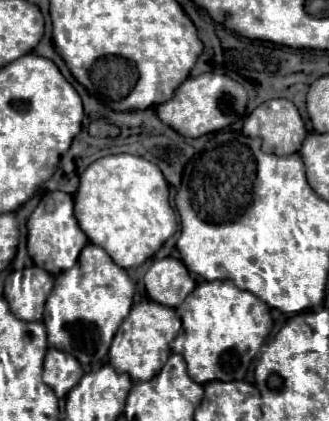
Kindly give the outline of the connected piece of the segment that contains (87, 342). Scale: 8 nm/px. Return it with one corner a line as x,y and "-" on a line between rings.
88,243
76,261
76,267
56,277
54,289
46,301
44,325
48,331
48,343
76,355
82,365
102,361
116,327
120,327
132,307
132,297
134,283
126,270
112,263
110,255
102,247

